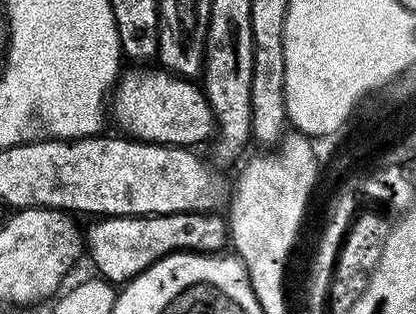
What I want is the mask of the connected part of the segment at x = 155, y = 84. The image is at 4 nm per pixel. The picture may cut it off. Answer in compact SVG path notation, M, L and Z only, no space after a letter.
M132 66L117 79L114 91L110 96L110 112L116 115L120 123L119 131L129 137L145 141L149 144L166 144L169 146L196 146L203 140L211 141L214 136L216 119L212 116L212 107L208 105L203 91L196 88L191 79L182 76L173 76L163 67L148 68L152 66Z

